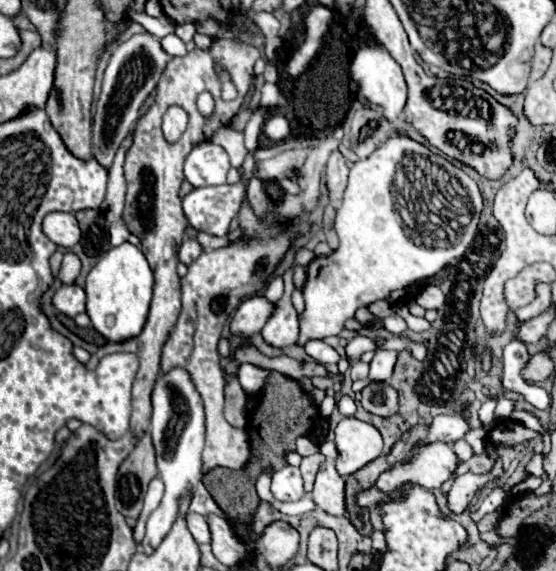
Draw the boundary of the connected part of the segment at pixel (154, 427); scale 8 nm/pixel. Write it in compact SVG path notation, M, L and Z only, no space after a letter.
M172 369L172 373L168 375L160 373L156 381L156 389L152 393L150 433L156 447L158 471L160 471L160 479L166 485L166 493L160 507L148 517L148 523L146 523L146 535L142 541L142 551L146 555L150 555L168 535L178 515L180 497L202 479L200 453L204 447L204 409L202 409L200 395L196 393L196 387L192 385L184 369Z

